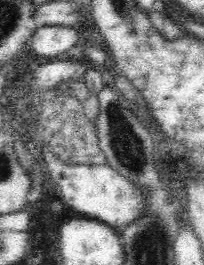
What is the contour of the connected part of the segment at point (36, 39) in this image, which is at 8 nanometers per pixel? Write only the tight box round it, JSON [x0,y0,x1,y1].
[29,25,81,58]

